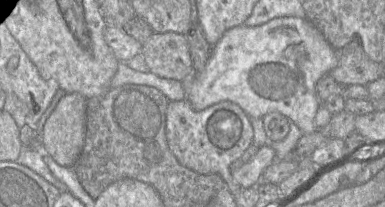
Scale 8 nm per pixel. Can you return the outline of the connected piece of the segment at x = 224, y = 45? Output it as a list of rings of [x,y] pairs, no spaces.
[[[278,17],[259,26],[239,25],[227,30],[212,47],[204,70],[184,79],[186,99],[196,111],[202,111],[222,101],[240,106],[250,118],[261,118],[270,112],[279,112],[295,123],[303,134],[318,130],[315,115],[322,105],[316,93],[320,78],[338,65],[336,50],[322,33],[305,17]]]

